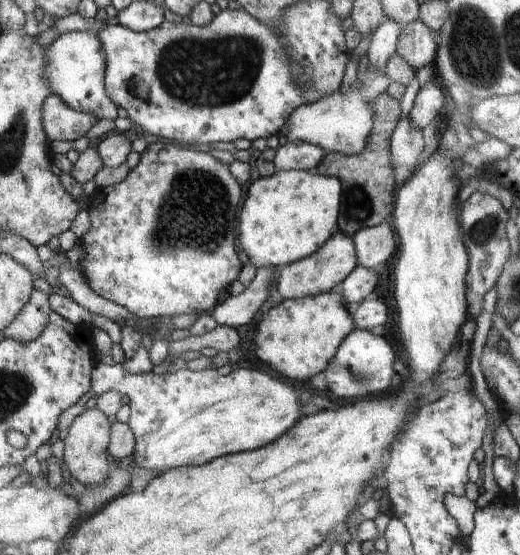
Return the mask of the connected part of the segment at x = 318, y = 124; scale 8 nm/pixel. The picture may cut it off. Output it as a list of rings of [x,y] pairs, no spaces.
[[[367,65],[363,76],[356,76],[347,90],[341,90],[339,87],[313,104],[295,108],[295,112],[291,112],[290,118],[286,120],[287,142],[302,140],[303,143],[321,148],[324,153],[331,151],[343,156],[359,154],[367,142],[367,134],[373,124],[373,102],[379,94],[385,93],[389,83],[385,71],[373,70]]]

